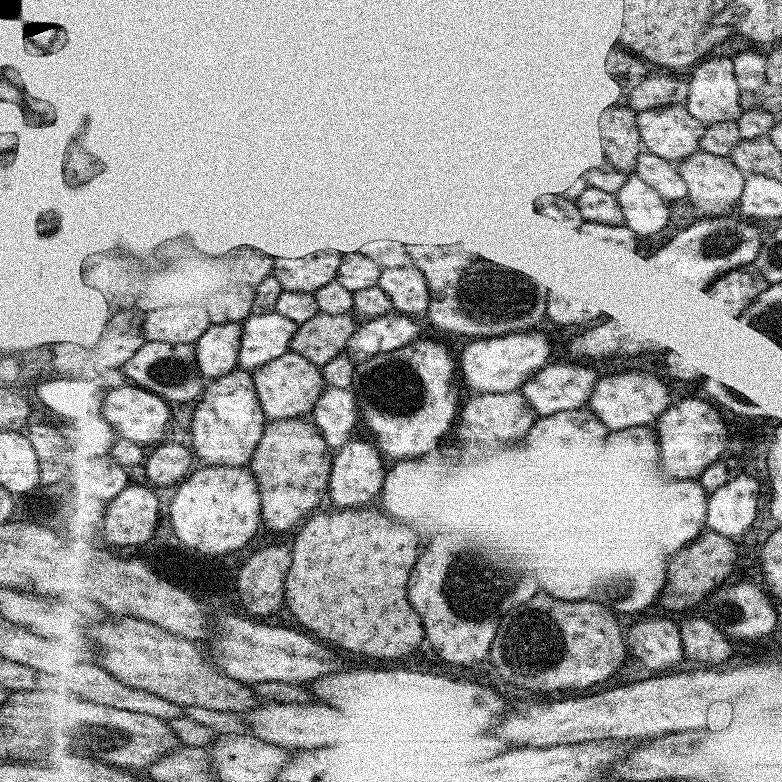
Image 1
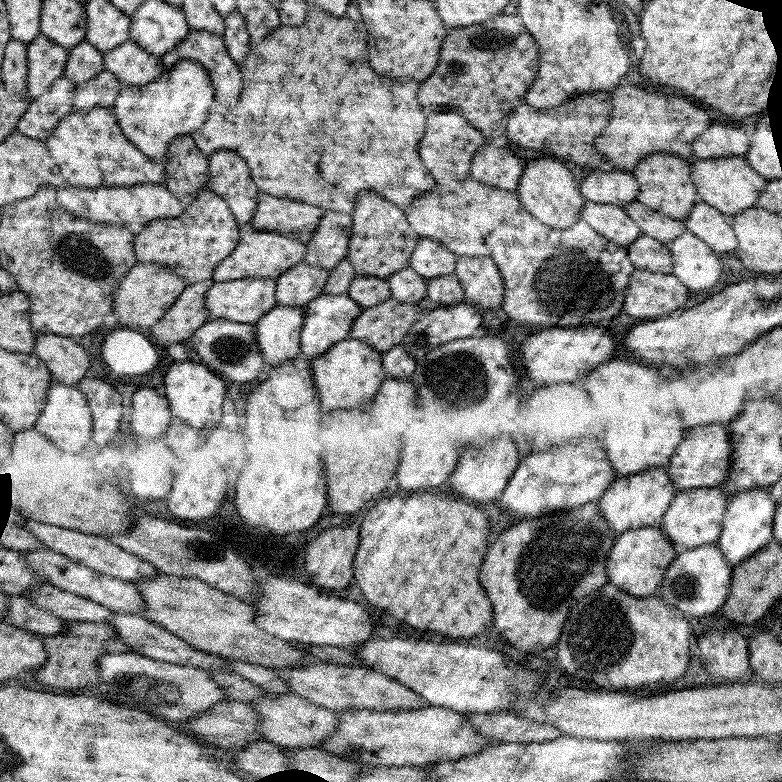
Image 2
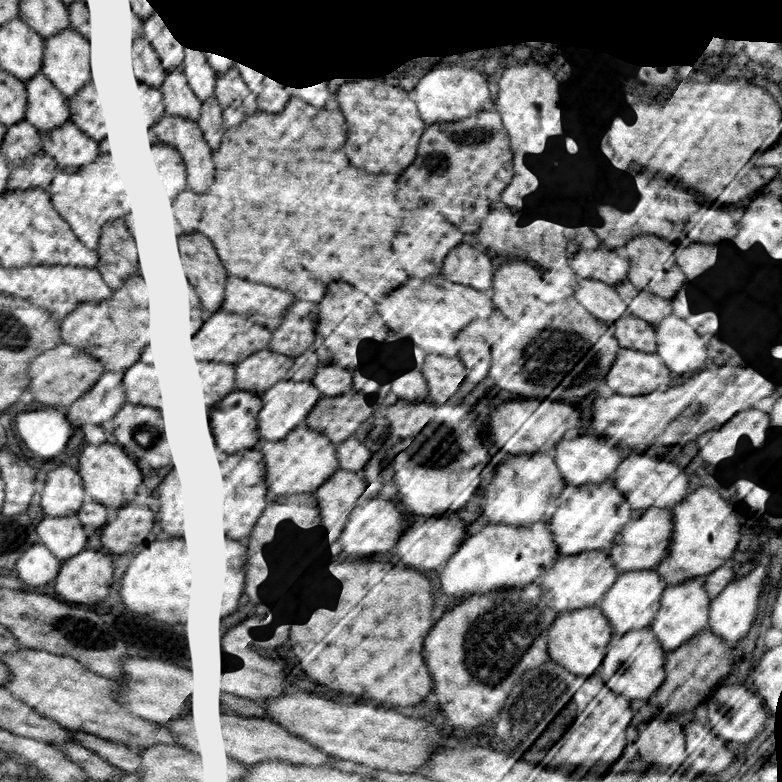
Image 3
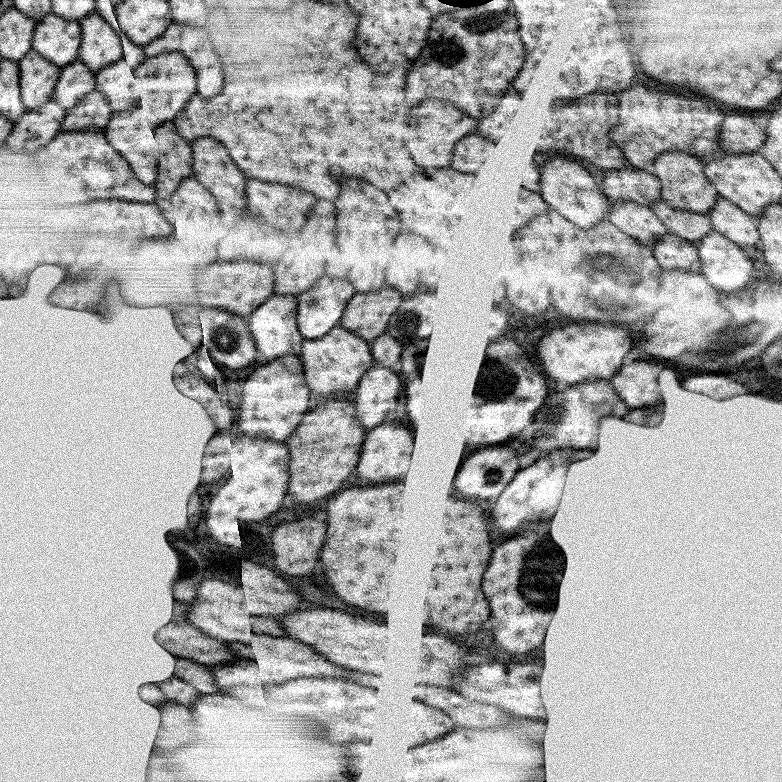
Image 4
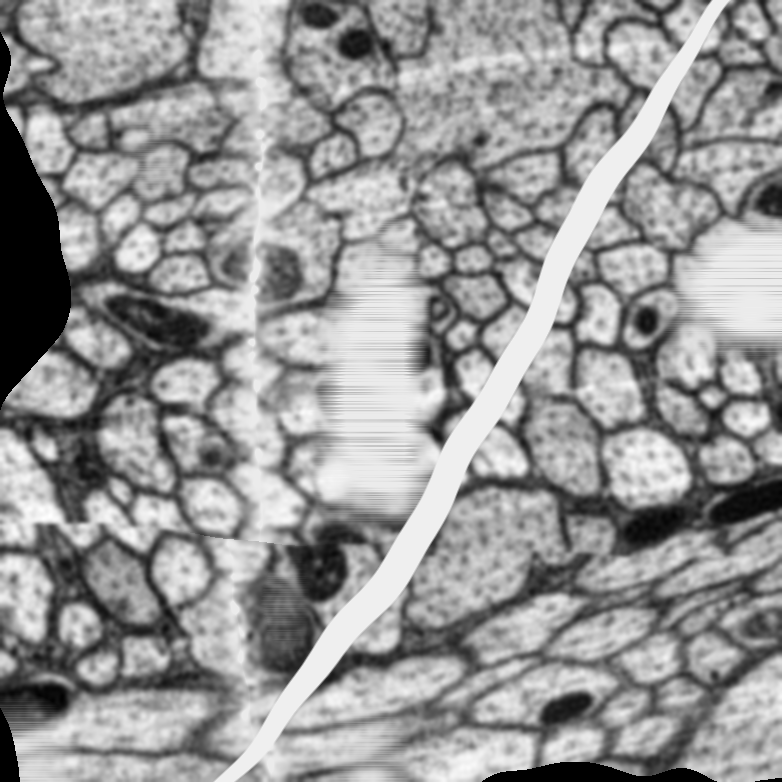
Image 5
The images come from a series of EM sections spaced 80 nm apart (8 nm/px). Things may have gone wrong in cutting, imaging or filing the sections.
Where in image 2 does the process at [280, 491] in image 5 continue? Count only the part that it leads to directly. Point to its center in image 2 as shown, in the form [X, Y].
[638, 502]

